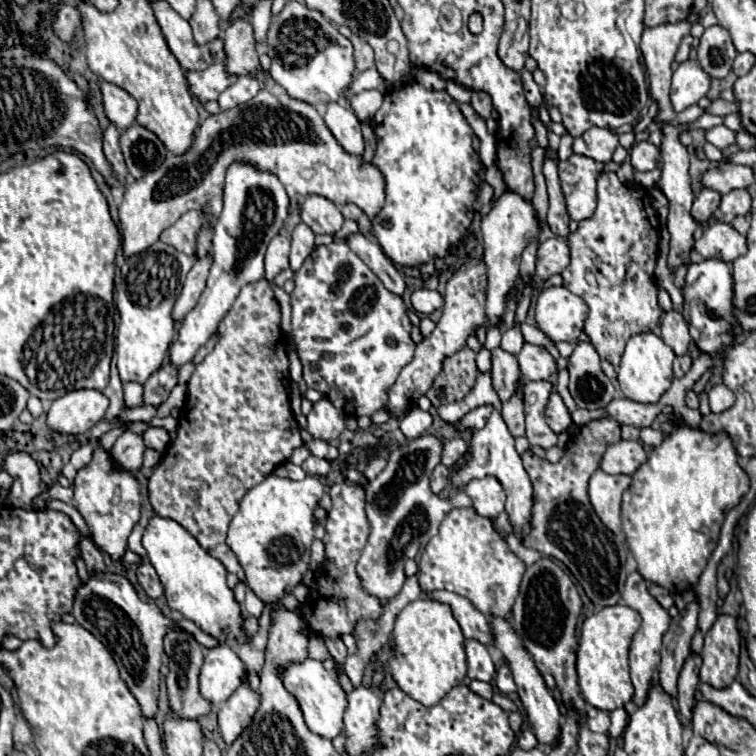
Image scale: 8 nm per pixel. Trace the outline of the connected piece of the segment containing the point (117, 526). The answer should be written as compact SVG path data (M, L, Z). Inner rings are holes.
M102 446L94 450L92 462L78 470L74 478L74 506L90 528L94 544L102 552L110 554L114 562L120 560L128 550L128 536L140 520L140 492L138 480L130 472L116 470L112 458L102 450Z

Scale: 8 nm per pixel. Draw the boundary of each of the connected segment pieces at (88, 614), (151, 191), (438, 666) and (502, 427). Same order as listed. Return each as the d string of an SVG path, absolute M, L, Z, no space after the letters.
M90 572L88 574L88 582L80 582L76 594L74 594L74 606L72 606L72 616L76 618L76 622L86 628L88 632L92 632L112 654L118 670L120 670L120 678L124 680L124 684L128 686L128 690L132 692L132 696L138 700L140 708L142 708L142 716L144 718L156 718L158 712L158 684L160 684L160 656L164 652L164 636L168 632L172 632L172 628L176 630L184 630L188 634L192 634L196 638L198 644L202 644L204 648L214 648L220 644L220 640L216 636L206 634L202 628L198 628L192 620L186 618L168 618L162 614L162 610L148 600L142 600L136 592L136 588L130 584L128 578L114 574L114 572Z
M260 90L250 102L208 116L196 130L194 144L186 154L166 156L156 172L126 186L124 202L118 212L124 256L130 258L152 246L160 232L188 210L204 210L204 206L208 206L208 212L218 216L222 210L220 194L224 174L234 160L250 160L258 168L276 174L290 198L318 194L338 206L354 202L368 218L376 216L384 206L384 176L380 176L380 168L344 152L314 106L292 100L286 94L274 96L268 90Z
M416 600L410 602L396 618L396 626L392 630L392 642L396 648L396 658L390 662L390 674L398 682L400 690L404 690L408 696L418 700L424 706L438 704L456 684L460 684L466 678L468 660L464 656L464 634L460 632L460 624L456 624L456 618L452 616L452 608L448 604L440 604L438 600Z
M498 410L492 412L492 416L488 418L486 426L482 430L476 430L472 436L472 450L468 456L464 456L464 460L454 468L456 476L452 478L454 486L464 486L468 484L472 478L482 478L482 476L494 476L498 478L498 482L502 484L502 488L506 490L506 514L510 518L510 524L514 528L514 536L518 540L524 540L524 536L532 530L532 482L528 472L522 466L520 454L514 448L514 438L508 432L502 416Z

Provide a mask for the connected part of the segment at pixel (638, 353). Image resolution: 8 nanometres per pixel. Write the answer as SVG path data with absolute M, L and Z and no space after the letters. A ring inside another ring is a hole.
M652 332L632 336L626 344L622 364L618 370L618 386L620 386L622 394L628 400L634 400L640 404L656 404L674 380L674 374L672 374L674 358L676 358L674 350L668 344L664 344L664 340L660 336L656 336Z

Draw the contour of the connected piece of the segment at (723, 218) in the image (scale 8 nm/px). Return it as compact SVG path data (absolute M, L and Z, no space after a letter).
M732 190L730 194L722 196L722 204L716 210L716 220L730 224L736 216L742 214L750 214L750 206L752 206L752 198L748 194L748 190Z

